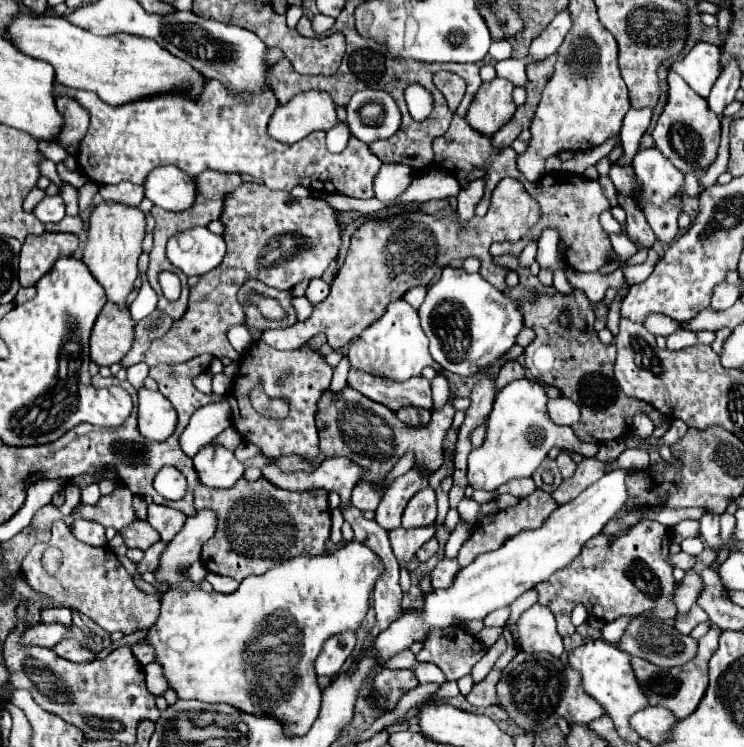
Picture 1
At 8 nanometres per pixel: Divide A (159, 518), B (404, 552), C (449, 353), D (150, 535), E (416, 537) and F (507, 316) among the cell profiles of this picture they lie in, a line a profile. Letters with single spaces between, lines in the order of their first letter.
A
B E
C F
D

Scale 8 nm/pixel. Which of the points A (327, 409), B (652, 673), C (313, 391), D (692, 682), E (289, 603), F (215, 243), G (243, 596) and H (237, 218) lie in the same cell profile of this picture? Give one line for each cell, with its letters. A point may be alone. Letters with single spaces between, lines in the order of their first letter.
A
B D
C
E G
F
H

